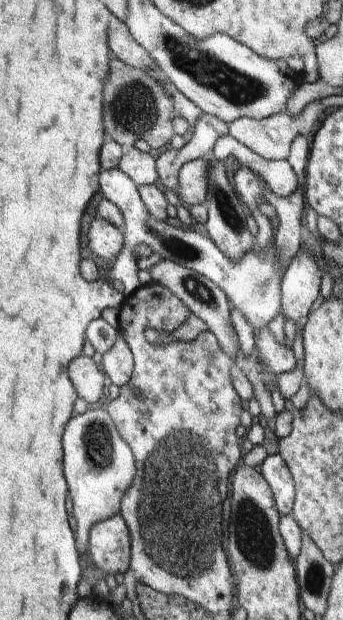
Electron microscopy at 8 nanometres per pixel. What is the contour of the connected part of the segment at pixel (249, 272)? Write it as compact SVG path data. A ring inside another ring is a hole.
M119 168L101 171L99 185L101 185L101 191L105 198L113 205L117 205L117 209L121 211L123 221L125 221L125 229L122 232L124 248L114 261L109 277L111 280L121 281L126 294L135 287L132 266L135 253L133 251L137 249L137 245L149 245L149 249L163 257L163 260L173 261L177 265L192 269L216 283L225 292L229 301L233 303L234 309L239 309L241 313L245 314L245 319L253 327L253 333L267 327L270 321L282 314L281 275L284 273L281 273L281 267L277 265L277 259L275 259L277 255L275 255L273 243L269 243L261 253L257 253L255 250L249 251L239 261L233 261L221 253L221 248L217 247L210 237L205 237L192 228L174 227L168 225L167 220L157 221L151 217L139 195L138 185Z

